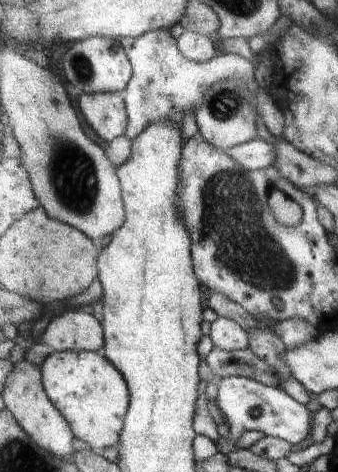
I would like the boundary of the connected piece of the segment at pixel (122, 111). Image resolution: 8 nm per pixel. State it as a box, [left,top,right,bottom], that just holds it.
[80,92,128,143]

